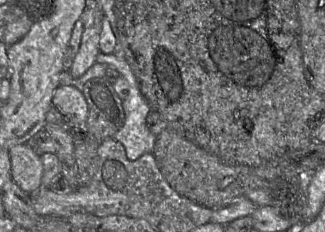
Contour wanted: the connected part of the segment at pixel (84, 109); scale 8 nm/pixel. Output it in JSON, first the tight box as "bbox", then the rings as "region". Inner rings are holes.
{"bbox":[52,85,88,125],"region":[[[59,85],[52,97],[52,105],[76,125],[85,125],[88,118],[88,104],[79,88]]]}

